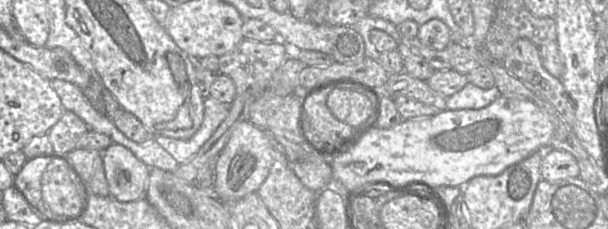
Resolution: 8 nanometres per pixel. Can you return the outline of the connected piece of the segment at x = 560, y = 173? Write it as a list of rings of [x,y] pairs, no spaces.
[[[546,149],[541,161],[541,177],[548,182],[558,182],[579,177],[580,168],[575,157],[558,149]]]

